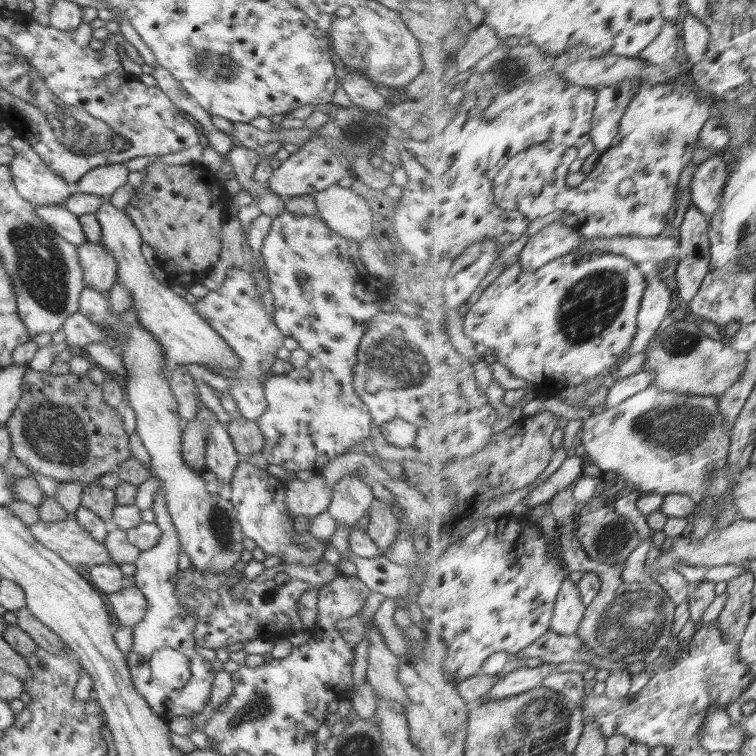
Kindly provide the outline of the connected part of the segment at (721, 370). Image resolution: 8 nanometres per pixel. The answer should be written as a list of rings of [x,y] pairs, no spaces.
[[[676,320],[653,338],[645,352],[647,358],[643,367],[644,372],[656,370],[652,386],[676,394],[723,395],[740,380],[750,361],[749,352],[736,350],[726,340],[714,340],[700,326],[702,320]]]

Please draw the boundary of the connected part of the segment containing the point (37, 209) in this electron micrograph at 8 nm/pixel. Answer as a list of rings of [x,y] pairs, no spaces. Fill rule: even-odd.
[[[34,205],[33,214],[48,228],[52,228],[58,236],[74,246],[86,243],[84,230],[80,227],[78,218],[61,205]]]

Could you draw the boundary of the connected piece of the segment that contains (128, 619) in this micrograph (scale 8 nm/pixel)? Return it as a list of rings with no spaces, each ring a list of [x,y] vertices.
[[[134,584],[122,587],[119,591],[108,595],[108,602],[122,626],[133,627],[138,624],[148,608],[142,591]]]

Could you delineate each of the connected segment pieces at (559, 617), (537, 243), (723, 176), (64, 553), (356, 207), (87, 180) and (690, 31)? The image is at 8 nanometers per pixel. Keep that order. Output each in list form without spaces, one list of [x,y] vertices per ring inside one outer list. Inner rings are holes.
[[[568,578],[556,602],[555,618],[551,630],[558,634],[566,634],[566,636],[577,634],[587,610],[588,606],[584,604],[580,587]]]
[[[554,222],[529,240],[520,255],[524,272],[540,270],[548,262],[574,252],[574,249],[578,249],[590,239],[580,232],[573,232],[562,223]]]
[[[716,152],[698,166],[692,178],[692,202],[711,218],[722,208],[728,184],[727,159],[724,153]]]
[[[68,517],[56,522],[40,520],[28,525],[34,540],[42,547],[60,556],[68,565],[90,568],[100,564],[115,564],[106,553],[103,545],[84,530],[77,520]]]
[[[330,185],[313,194],[319,218],[336,234],[360,245],[373,232],[374,214],[366,199],[351,188]]]
[[[108,164],[90,169],[80,177],[76,185],[78,194],[97,194],[104,198],[110,197],[120,186],[128,183],[126,164]]]
[[[691,13],[683,21],[684,46],[682,46],[683,62],[689,67],[697,65],[706,58],[710,48],[711,28]]]

